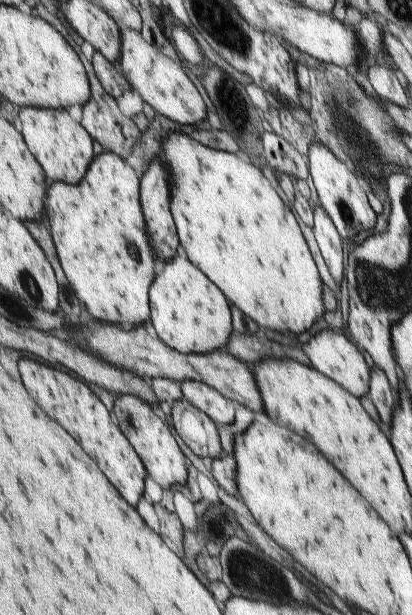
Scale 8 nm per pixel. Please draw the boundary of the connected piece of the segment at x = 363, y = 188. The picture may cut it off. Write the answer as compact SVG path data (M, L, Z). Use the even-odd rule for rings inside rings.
M312 142L309 146L308 168L318 193L320 206L333 220L339 235L344 239L354 239L363 230L374 230L377 214L372 210L367 197L367 186L358 175L352 173L323 143Z

